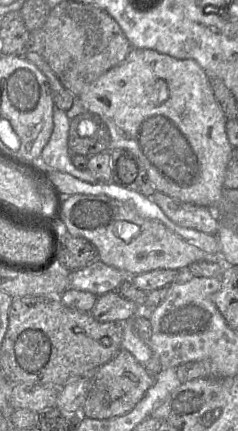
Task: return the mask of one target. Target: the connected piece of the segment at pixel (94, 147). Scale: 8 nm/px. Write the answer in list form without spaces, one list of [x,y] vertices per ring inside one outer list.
[[[87,111],[70,120],[68,148],[71,155],[86,157],[114,149],[105,123]]]

